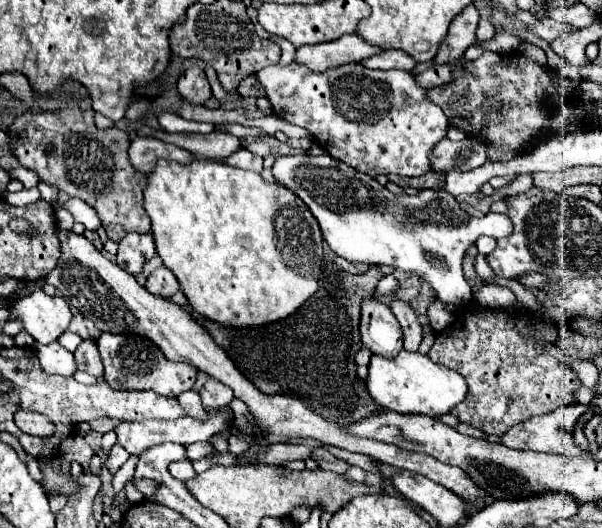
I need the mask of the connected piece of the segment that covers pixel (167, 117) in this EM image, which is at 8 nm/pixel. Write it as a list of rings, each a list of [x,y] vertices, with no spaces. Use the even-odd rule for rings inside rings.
[[[164,112],[158,117],[161,128],[170,133],[186,132],[208,134],[214,130],[214,124],[206,122],[190,122],[170,112]]]

